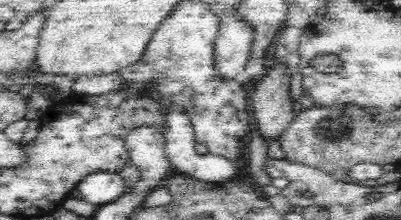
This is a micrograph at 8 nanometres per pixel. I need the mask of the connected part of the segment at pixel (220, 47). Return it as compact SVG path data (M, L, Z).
M235 17L221 21L214 45L214 66L223 80L244 78L253 37L253 28L247 22Z

